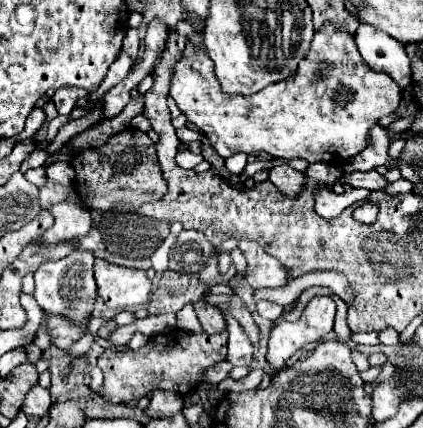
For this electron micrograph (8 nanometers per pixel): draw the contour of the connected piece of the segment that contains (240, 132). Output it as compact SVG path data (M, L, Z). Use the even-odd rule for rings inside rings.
M333 23L315 31L311 49L293 75L249 97L225 95L203 47L197 51L187 43L181 59L173 65L169 95L223 159L235 153L265 151L271 157L299 157L309 163L333 163L361 153L365 133L381 117L391 115L401 101L397 83L385 73L375 73L357 51L349 29Z

